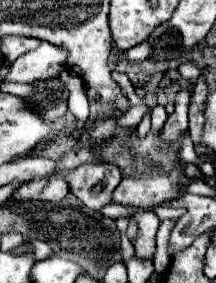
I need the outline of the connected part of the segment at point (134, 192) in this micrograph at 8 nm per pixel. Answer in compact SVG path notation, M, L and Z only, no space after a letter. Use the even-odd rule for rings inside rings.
M131 131L127 135L121 135L119 139L107 141L103 147L103 163L111 163L117 165L121 169L121 183L119 187L113 191L111 203L119 203L125 207L139 207L145 211L151 211L157 205L169 203L173 199L179 199L181 195L185 195L185 187L191 185L195 179L185 175L185 165L179 159L179 151L183 145L183 137L187 133L183 133L175 143L165 143L161 139L161 131L149 131L145 139L137 137L137 131Z

